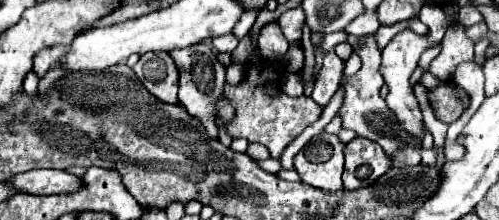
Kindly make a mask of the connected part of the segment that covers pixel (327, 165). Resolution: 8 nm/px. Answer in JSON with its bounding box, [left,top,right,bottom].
[294,133,344,191]

